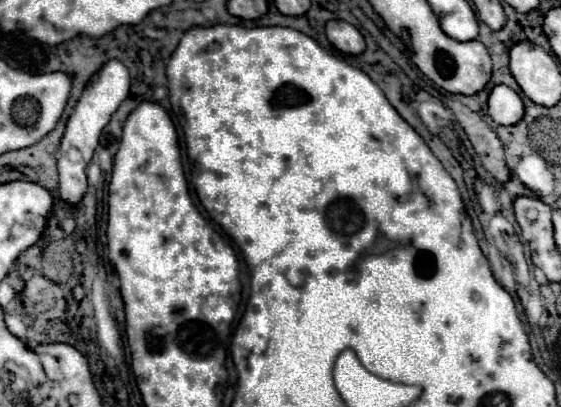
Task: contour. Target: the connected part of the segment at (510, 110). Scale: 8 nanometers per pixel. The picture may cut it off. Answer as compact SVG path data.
M497 85L489 95L489 117L499 125L515 125L523 119L523 101L507 85Z

